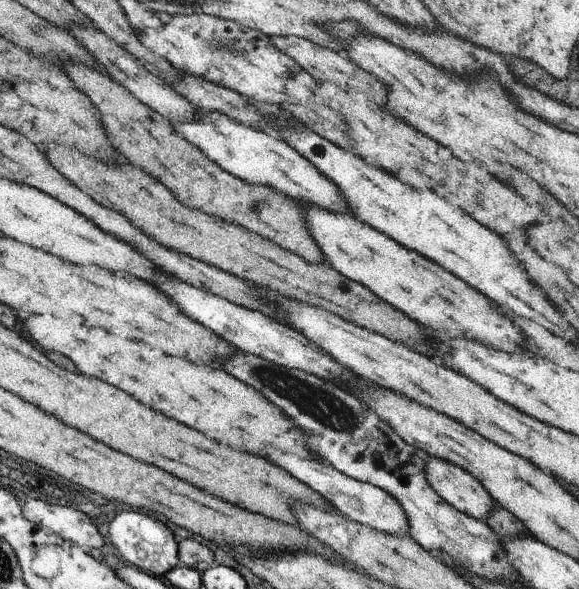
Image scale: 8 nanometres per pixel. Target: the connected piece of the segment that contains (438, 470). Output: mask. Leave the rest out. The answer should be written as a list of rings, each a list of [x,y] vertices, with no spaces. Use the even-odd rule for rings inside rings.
[[[432,457],[425,464],[427,481],[438,496],[476,520],[486,520],[498,502],[467,470]]]

